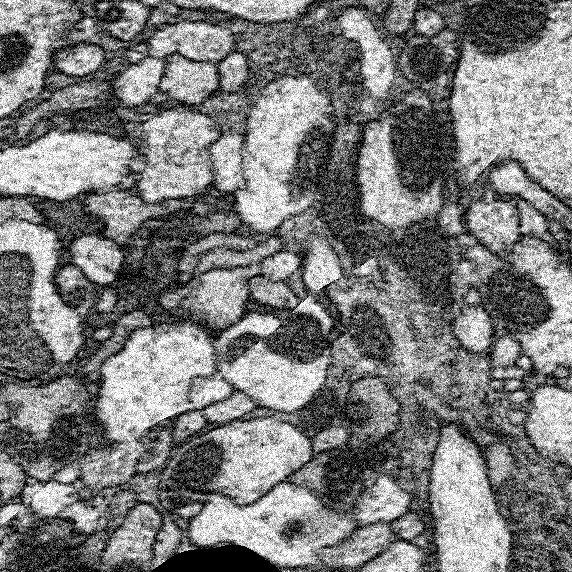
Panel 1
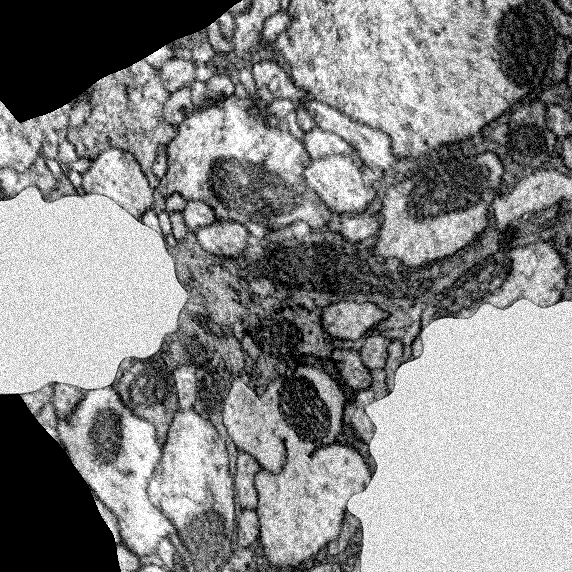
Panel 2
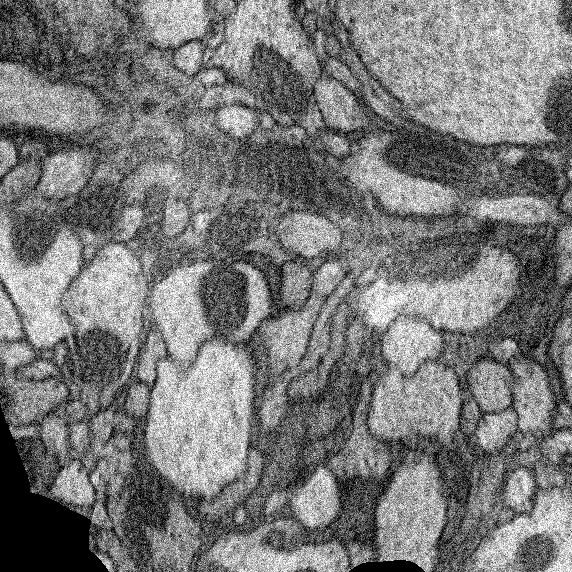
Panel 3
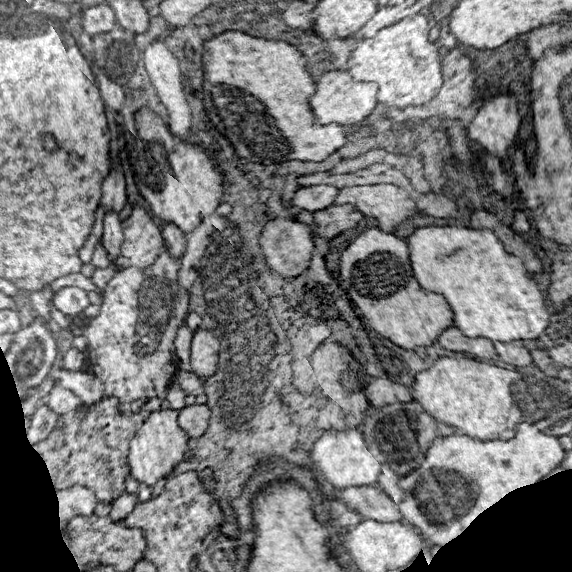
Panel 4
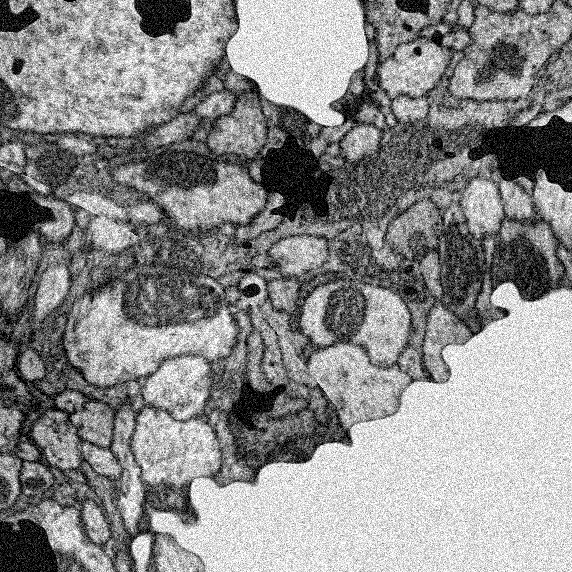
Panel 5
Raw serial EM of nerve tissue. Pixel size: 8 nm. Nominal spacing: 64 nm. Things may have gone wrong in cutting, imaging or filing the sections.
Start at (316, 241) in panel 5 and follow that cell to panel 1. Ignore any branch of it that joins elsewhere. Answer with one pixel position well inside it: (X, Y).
(322, 273)

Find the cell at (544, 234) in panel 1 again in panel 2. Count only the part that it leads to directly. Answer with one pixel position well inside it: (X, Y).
(317, 143)

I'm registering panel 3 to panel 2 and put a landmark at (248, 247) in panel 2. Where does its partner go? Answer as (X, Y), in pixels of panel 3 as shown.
(256, 135)

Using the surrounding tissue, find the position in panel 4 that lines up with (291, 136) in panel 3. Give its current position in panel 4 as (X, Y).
(191, 283)

